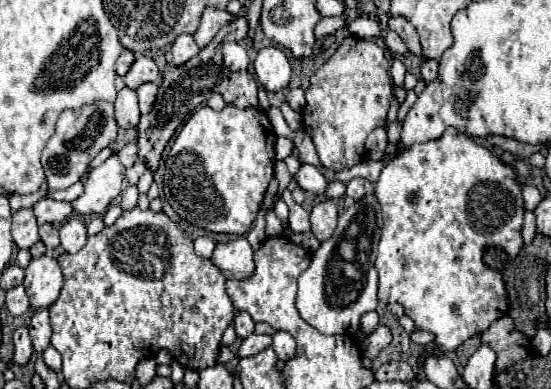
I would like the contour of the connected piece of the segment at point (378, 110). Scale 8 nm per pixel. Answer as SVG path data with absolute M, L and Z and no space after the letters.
M353 35L345 37L329 61L311 75L311 87L305 91L305 97L307 105L303 109L303 129L307 135L311 135L321 163L331 171L341 171L361 163L365 159L365 139L375 127L385 127L389 101L393 97L389 63L383 49L371 39L359 39Z

